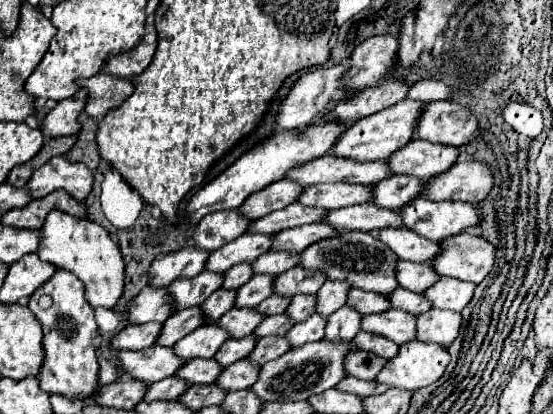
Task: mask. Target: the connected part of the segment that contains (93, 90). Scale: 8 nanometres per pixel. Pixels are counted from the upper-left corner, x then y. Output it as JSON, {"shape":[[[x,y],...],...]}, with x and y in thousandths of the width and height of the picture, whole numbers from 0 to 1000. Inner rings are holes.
{"shape":[[[179,174],[161,193],[143,193],[139,203],[161,217],[154,275],[168,285],[186,285],[197,266],[212,261],[230,232],[241,227],[241,203],[233,188],[212,188],[190,174]]]}

